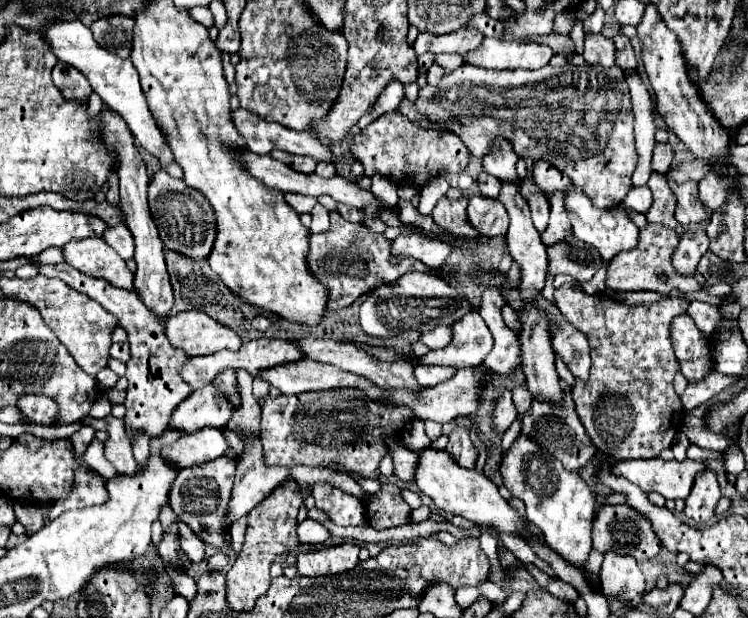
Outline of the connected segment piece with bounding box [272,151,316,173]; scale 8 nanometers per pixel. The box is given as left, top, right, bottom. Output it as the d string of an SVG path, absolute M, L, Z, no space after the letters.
M274 151L272 157L278 157L282 163L290 165L292 169L300 173L314 173L314 167L316 167L316 161L310 157L296 157L292 153L282 153L282 151Z

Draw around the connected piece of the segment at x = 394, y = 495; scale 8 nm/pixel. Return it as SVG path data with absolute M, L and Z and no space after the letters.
M382 483L376 495L366 497L366 517L374 529L398 527L408 521L410 507L404 503L398 485Z

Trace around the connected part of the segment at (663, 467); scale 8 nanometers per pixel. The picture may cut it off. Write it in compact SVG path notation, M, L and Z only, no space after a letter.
M662 457L626 459L610 465L614 477L626 477L642 491L656 491L666 499L686 499L694 485L694 477L702 469L706 469L706 465L700 461L664 461Z

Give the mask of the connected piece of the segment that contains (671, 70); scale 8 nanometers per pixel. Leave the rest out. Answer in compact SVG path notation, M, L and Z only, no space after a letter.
M646 5L644 17L636 29L640 39L644 69L656 95L656 109L662 115L668 129L694 153L694 157L722 157L722 149L726 141L730 141L730 135L722 131L718 121L712 117L710 109L704 105L698 89L690 83L688 67L682 57L682 47L678 37L674 37L674 33L670 33L670 29L662 25L662 17L658 17L654 5Z

